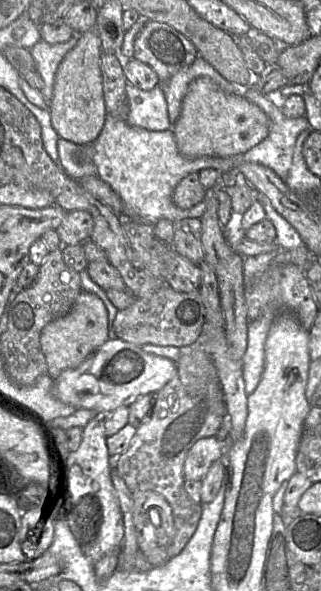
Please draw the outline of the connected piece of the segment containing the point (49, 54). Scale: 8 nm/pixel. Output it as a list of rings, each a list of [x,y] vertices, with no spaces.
[[[74,34],[68,41],[57,44],[49,44],[40,39],[29,49],[36,64],[36,71],[40,74],[44,82],[42,95],[47,104],[50,103],[53,97],[57,68],[65,54],[76,45],[79,35]]]

